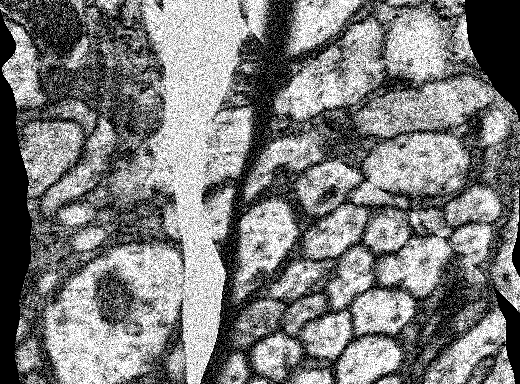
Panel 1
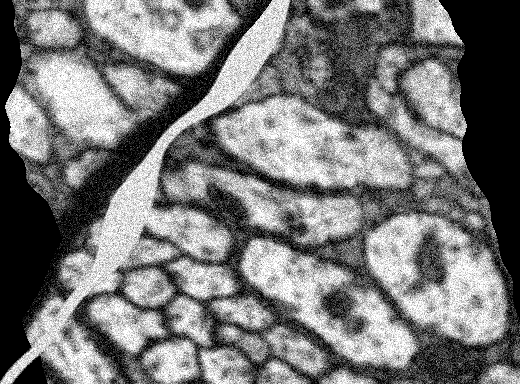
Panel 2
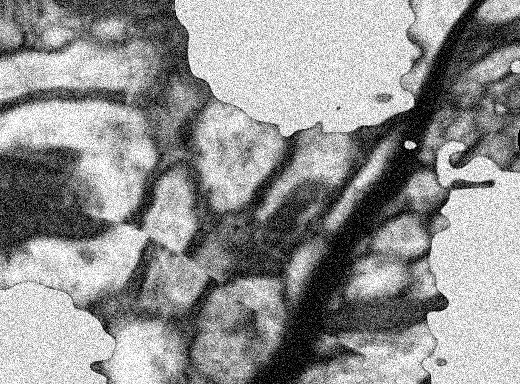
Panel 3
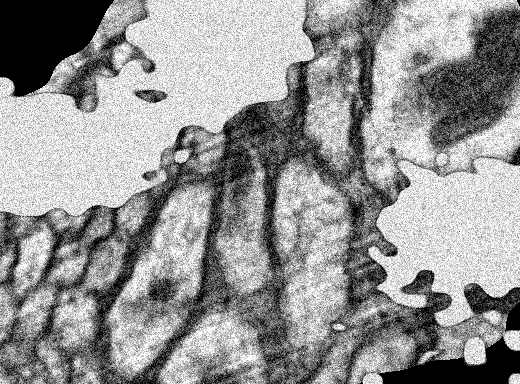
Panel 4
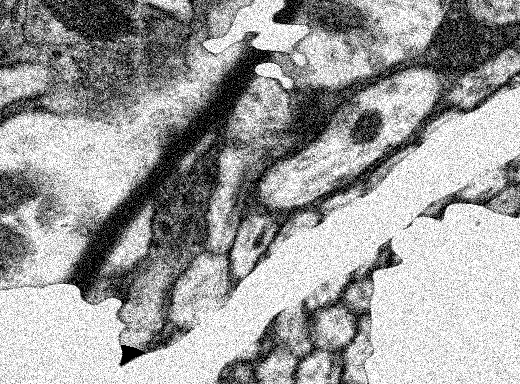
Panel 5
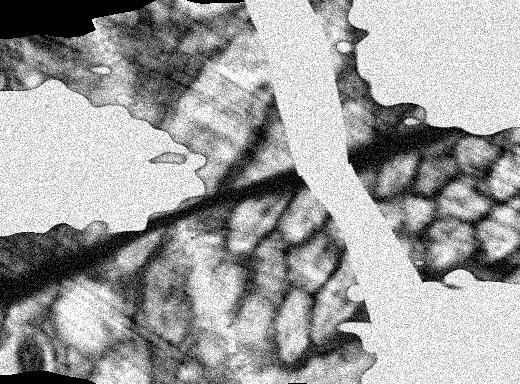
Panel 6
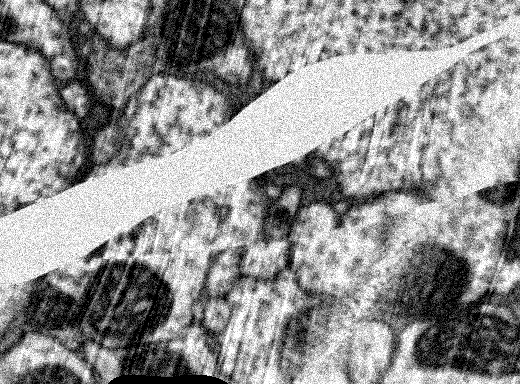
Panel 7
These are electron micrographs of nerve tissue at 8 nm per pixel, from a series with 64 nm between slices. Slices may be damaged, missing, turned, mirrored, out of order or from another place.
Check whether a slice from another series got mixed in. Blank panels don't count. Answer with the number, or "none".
7

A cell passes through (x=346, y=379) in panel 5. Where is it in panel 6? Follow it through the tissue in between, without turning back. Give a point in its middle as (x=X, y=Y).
(x=337, y=302)

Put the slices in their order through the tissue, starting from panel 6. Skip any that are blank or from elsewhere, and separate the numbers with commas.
6, 3, 4, 2, 1, 5

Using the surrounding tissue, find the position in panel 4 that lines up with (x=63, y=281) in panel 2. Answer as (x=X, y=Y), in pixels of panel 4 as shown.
(x=119, y=46)

